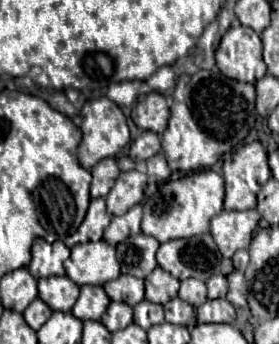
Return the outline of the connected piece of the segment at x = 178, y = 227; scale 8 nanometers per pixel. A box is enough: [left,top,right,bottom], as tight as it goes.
[142,169,224,243]

